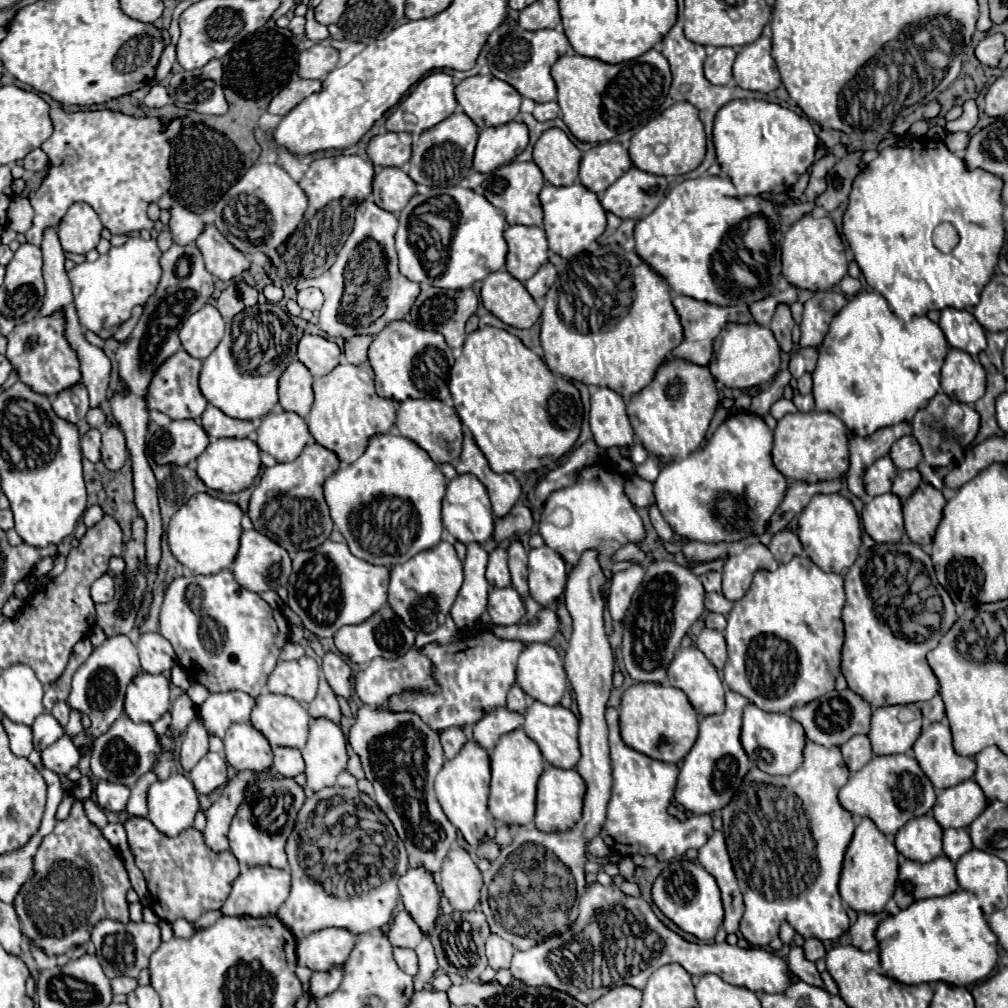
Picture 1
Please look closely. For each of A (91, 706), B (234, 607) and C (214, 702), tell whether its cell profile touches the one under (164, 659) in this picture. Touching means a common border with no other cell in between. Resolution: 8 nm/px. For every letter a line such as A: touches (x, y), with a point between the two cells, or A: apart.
A: touches (138, 655)
B: touches (169, 643)
C: apart

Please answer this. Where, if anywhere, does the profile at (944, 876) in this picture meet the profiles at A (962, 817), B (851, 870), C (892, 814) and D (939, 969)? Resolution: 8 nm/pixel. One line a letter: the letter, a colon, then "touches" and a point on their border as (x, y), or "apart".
A: apart
B: touches (897, 878)
C: apart
D: touches (928, 897)

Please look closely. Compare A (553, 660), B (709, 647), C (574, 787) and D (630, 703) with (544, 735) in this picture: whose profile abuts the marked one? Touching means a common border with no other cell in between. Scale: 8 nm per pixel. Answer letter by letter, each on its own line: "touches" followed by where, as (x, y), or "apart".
A: touches (545, 703)
B: apart
C: touches (560, 767)
D: apart

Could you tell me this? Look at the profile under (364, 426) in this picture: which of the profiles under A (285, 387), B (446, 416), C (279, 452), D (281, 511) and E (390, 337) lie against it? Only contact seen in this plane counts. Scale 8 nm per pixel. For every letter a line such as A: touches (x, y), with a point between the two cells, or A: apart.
A: touches (313, 400)
B: touches (396, 416)
C: touches (308, 428)
D: touches (328, 449)
E: touches (374, 385)

